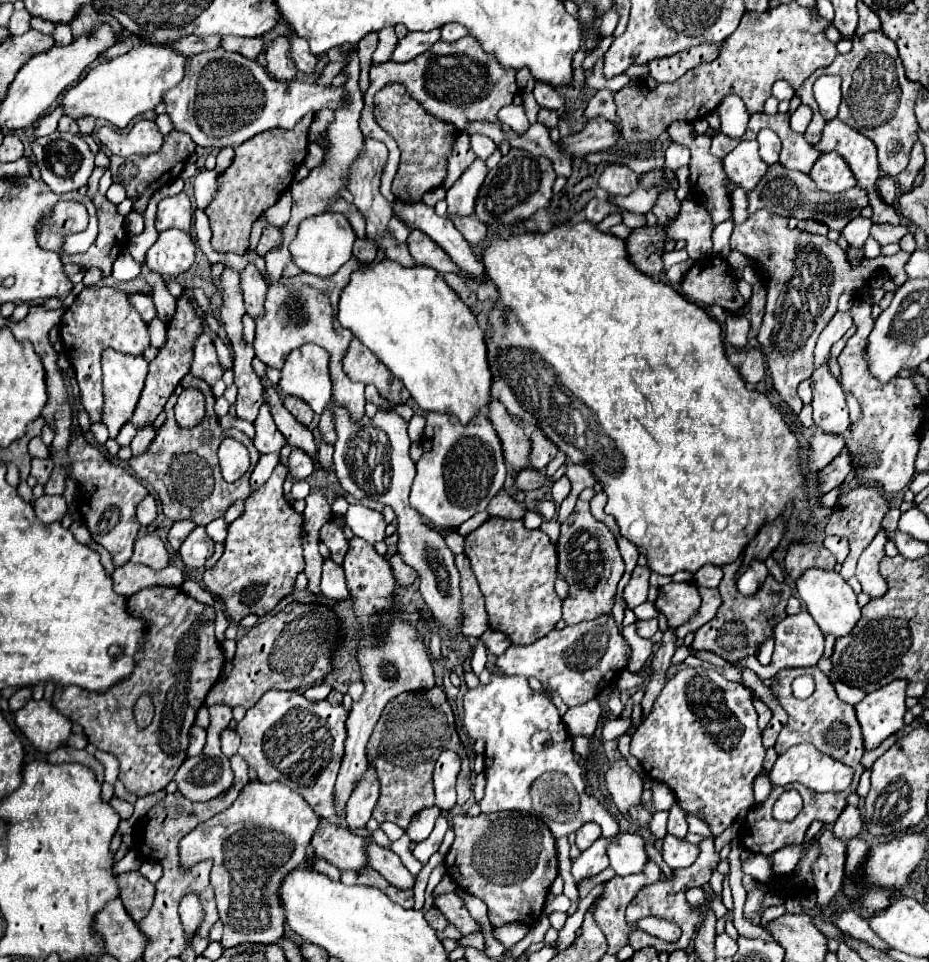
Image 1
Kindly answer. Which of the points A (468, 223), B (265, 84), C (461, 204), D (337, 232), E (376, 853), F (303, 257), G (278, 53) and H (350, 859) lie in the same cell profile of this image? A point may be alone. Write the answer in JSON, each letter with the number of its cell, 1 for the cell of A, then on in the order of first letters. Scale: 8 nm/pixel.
{"A":1,"B":2,"C":3,"D":4,"E":5,"F":4,"G":6,"H":7}

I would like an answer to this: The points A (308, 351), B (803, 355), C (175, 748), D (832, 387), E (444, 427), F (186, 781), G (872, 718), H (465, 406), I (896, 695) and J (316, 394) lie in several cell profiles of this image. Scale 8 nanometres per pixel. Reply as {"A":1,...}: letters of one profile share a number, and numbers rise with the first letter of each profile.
{"A":1,"B":2,"C":3,"D":4,"E":5,"F":6,"G":7,"H":8,"I":7,"J":1}

